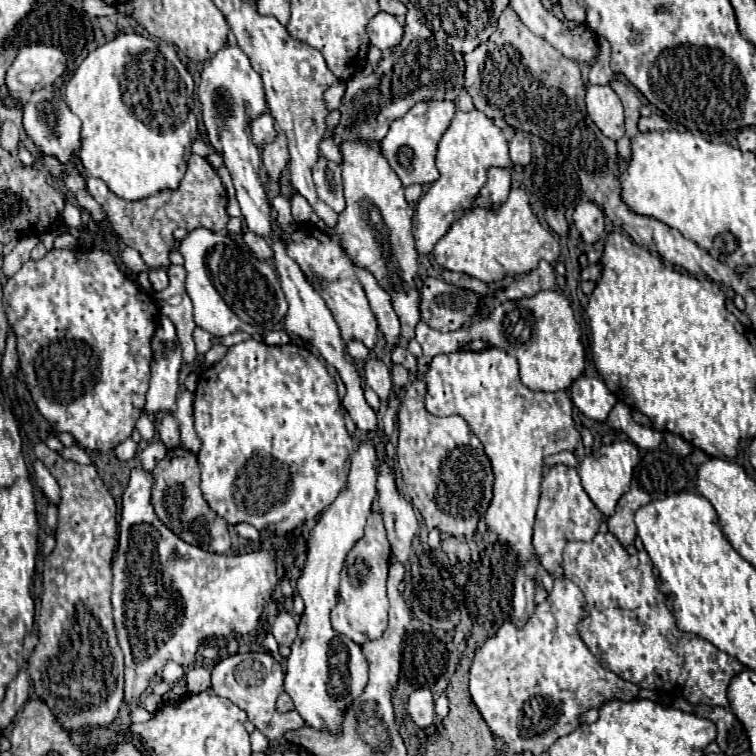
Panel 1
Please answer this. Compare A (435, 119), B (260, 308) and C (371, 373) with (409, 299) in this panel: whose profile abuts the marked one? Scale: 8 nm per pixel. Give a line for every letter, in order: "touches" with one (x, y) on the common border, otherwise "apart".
A: touches (390, 166)
B: apart
C: apart

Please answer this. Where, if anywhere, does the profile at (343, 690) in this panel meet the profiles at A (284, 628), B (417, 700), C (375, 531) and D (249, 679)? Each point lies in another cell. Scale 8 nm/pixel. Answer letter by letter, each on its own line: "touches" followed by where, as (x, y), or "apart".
A: touches (297, 632)
B: apart
C: touches (339, 585)
D: touches (301, 716)

